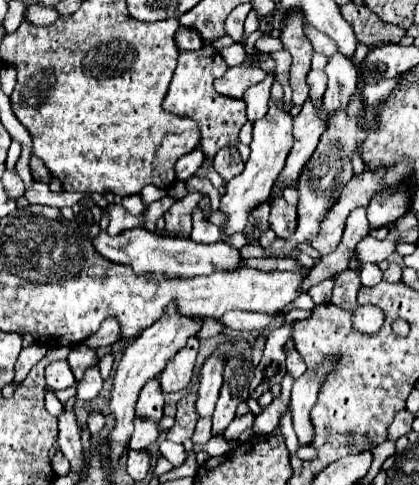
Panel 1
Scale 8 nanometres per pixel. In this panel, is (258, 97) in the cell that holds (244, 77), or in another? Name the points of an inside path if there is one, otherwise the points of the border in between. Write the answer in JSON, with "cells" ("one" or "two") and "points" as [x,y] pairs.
{"cells":"two","points":[[242,99],[245,90],[248,90],[250,87],[253,87],[255,84],[258,84],[259,82],[262,82],[266,78],[266,75],[268,73]]}

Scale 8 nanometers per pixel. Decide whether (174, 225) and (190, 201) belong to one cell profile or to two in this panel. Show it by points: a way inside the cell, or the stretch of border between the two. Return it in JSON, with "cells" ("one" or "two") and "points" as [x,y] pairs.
{"cells":"one","points":[[175,219]]}

